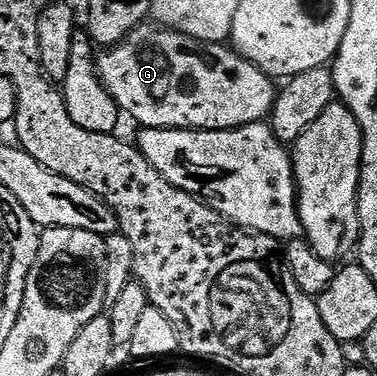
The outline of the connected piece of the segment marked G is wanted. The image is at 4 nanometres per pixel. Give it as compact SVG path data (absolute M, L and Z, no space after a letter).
M147 20L141 26L129 34L124 42L117 42L115 46L103 49L96 58L98 64L98 74L102 77L110 95L116 100L119 111L131 114L139 123L139 127L145 128L168 128L169 130L235 130L241 126L247 126L253 122L261 122L271 117L276 101L275 79L271 75L265 74L255 62L249 62L242 57L237 50L229 45L220 42L197 42L195 38L190 38L187 34L182 34L178 30L169 30L164 26L159 26L153 20Z

